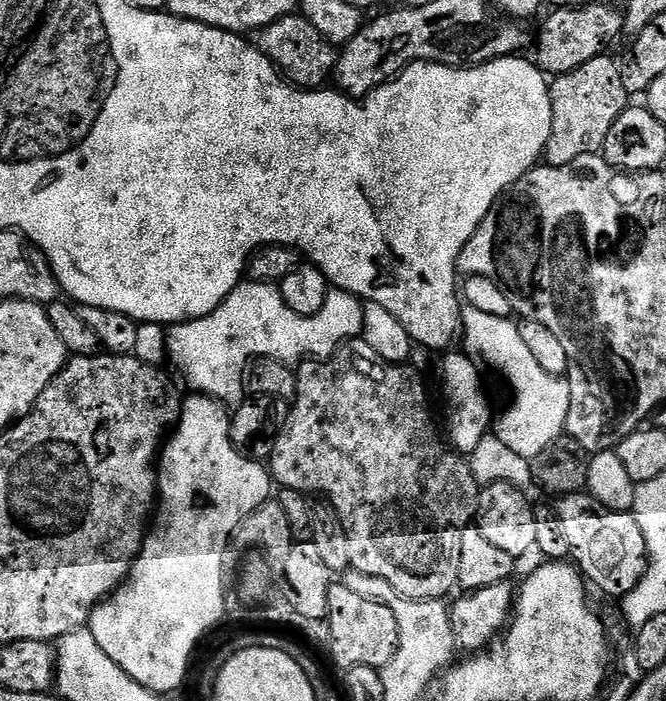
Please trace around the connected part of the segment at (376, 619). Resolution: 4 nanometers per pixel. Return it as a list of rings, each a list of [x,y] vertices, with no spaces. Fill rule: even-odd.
[[[343,582],[333,583],[330,590],[326,627],[332,639],[332,660],[340,670],[358,666],[379,670],[391,662],[400,648],[398,618],[394,618],[394,610],[382,606],[382,602],[354,594]]]

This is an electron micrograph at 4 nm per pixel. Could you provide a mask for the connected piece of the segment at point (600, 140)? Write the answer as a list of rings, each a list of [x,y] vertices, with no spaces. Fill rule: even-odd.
[[[605,54],[594,58],[586,66],[578,66],[578,70],[551,81],[552,125],[543,155],[551,167],[561,168],[583,156],[597,155],[604,147],[606,134],[610,134],[610,126],[629,107],[630,94],[622,86],[621,65],[610,57]]]

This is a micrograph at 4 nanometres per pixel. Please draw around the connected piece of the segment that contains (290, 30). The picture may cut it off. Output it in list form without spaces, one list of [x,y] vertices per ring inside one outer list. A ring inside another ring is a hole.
[[[303,14],[283,16],[270,22],[265,28],[257,28],[254,33],[257,50],[275,66],[277,72],[289,84],[301,90],[320,90],[333,79],[336,70],[337,49]]]

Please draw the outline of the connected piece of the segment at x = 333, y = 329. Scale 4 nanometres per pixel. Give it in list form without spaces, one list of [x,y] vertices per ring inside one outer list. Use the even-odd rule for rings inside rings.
[[[241,282],[210,315],[167,329],[168,356],[197,393],[214,396],[225,406],[236,406],[246,396],[246,369],[250,362],[257,358],[285,362],[327,358],[341,344],[357,339],[363,330],[364,304],[341,288],[329,291],[326,306],[318,314],[303,316],[286,306],[275,283]]]

